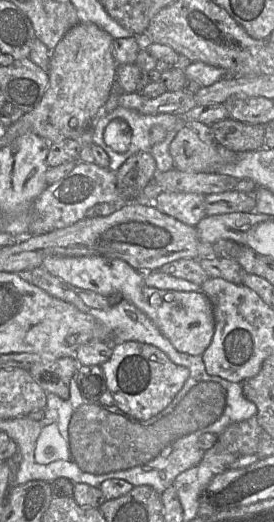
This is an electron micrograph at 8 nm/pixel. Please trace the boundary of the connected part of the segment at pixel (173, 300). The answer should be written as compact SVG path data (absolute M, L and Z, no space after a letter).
M78 256L78 257L46 257L41 266L51 275L62 279L63 281L78 288L91 290L104 297L121 293L122 298L132 303L144 314L146 314L162 332L162 334L171 342L171 344L180 352L189 355L202 355L209 347L215 330L215 319L213 306L210 299L203 291L176 291L163 290L155 287L149 287L145 283L145 272L138 271L121 259L110 259L101 256Z

